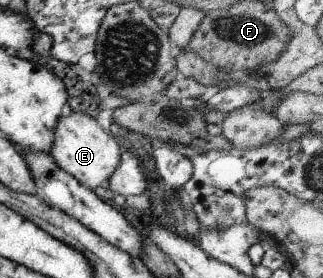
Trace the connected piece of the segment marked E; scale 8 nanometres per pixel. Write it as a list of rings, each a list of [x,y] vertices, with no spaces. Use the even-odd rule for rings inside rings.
[[[70,111],[66,116],[59,116],[53,128],[53,143],[49,148],[49,155],[64,172],[73,176],[80,184],[90,191],[106,187],[112,172],[118,168],[121,160],[121,148],[114,142],[114,138],[96,123],[95,118],[83,112]]]

